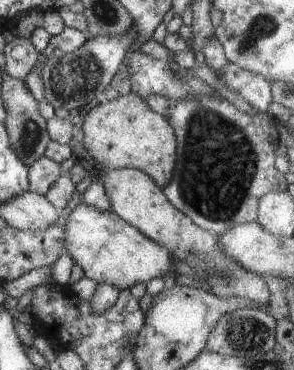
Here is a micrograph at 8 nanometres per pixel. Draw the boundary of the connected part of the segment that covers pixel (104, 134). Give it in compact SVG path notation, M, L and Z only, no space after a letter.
M135 93L121 95L111 101L104 98L99 99L99 105L91 107L83 121L83 145L90 159L103 169L134 168L149 175L155 184L165 189L176 171L177 143L173 127L168 119L151 110L141 96Z

